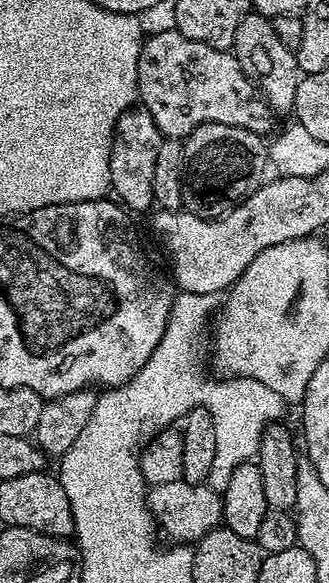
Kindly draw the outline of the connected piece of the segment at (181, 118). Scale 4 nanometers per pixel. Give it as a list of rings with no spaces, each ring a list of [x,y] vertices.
[[[172,31],[148,36],[137,62],[138,103],[157,122],[164,138],[185,138],[199,124],[221,122],[267,134],[273,113],[259,95],[255,83],[241,70],[234,51],[193,42],[185,34]]]

